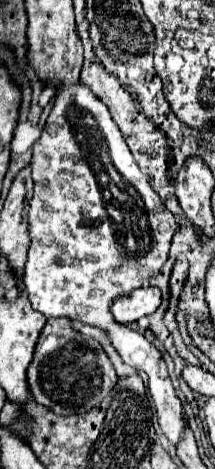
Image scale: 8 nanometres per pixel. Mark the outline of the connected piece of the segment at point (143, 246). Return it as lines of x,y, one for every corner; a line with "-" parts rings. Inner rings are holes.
81,83
77,85
71,85
71,87
59,87
57,89
57,99
55,99
55,107
43,127
43,133
39,137
39,141
33,145
33,161
31,161
31,173
33,173
33,183
35,183
35,189
33,189
33,197
29,201
29,237
31,237
31,245
29,245
29,255
27,255
27,263
25,263
25,287
27,287
27,295
29,295
29,301
31,305
35,307
35,311
41,311
45,317
67,317
71,321
81,321
81,323
87,323
87,325
95,325
99,329
105,329
109,333
109,339
113,343
113,347
117,349
117,353
121,355
121,359
135,367
135,369
141,369
147,373
149,377
149,393
151,393
151,399
155,403
155,409
157,409
157,417
159,417
159,427
163,431
163,435
169,439
169,443
173,447
179,445
181,437
183,437
183,431
185,431
185,413
183,413
183,405
173,389
173,383
169,379
169,373
167,373
167,367
165,367
165,361
161,357
161,353
139,333
135,333
133,329
125,327
125,325
119,325
115,323
109,307
111,307
111,301
121,297
121,295
127,295
131,293
133,289
139,289
139,287
147,287
149,285
149,279
153,279
161,267
165,265
167,261
167,255
169,255
169,243
177,231
177,221
173,217
171,211
167,211
167,207
163,205
161,197
153,191
153,187
149,185
147,177
139,171
119,127
115,125
115,121
111,119
109,115
109,109
89,91
85,89
-
107,211
115,211
115,225
113,225
113,219
109,217

